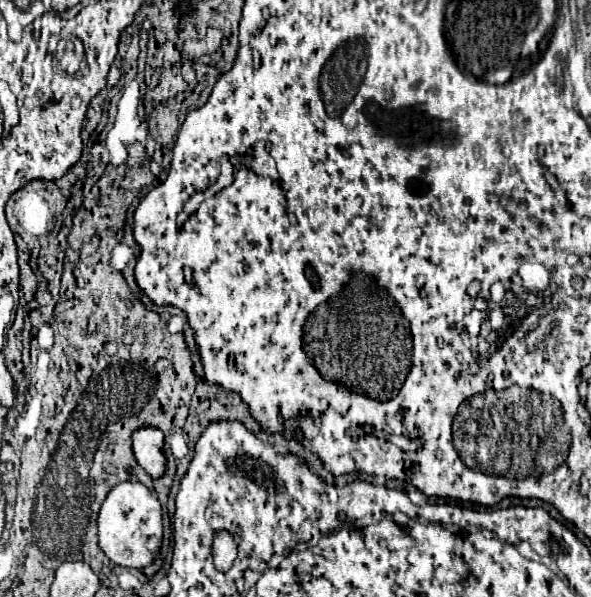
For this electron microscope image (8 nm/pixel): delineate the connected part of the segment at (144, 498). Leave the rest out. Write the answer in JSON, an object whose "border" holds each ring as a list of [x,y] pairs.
{"border":[[[121,482],[105,498],[99,512],[99,546],[105,556],[125,568],[147,568],[159,554],[163,516],[157,496],[141,482]]]}

